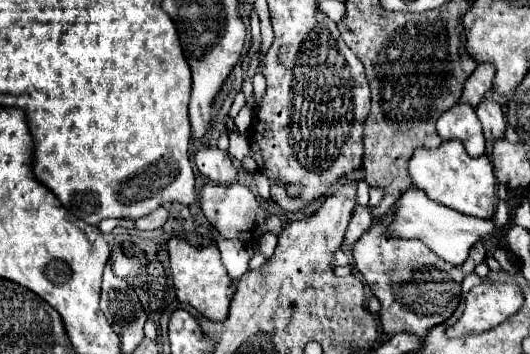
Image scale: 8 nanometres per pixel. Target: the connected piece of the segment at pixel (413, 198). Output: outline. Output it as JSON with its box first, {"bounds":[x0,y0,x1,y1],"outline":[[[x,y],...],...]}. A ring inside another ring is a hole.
{"bounds":[389,187,495,265],"outline":[[[411,187],[407,189],[399,201],[397,201],[397,213],[393,223],[389,225],[389,233],[393,237],[405,237],[405,239],[421,239],[439,259],[447,261],[449,265],[463,265],[463,261],[469,257],[469,251],[479,239],[489,239],[495,233],[495,223],[487,219],[475,219],[463,215],[459,211],[453,211],[445,205],[439,205],[431,201],[421,189]]]}

